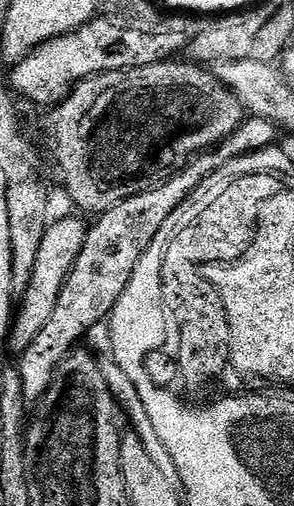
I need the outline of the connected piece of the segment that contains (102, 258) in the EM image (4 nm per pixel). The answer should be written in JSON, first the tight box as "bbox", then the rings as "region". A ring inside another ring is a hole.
{"bbox":[17,118,277,404],"region":[[[248,118],[240,123],[224,143],[212,147],[202,155],[194,156],[187,168],[174,175],[165,185],[121,201],[121,205],[109,209],[88,226],[85,245],[61,289],[53,317],[49,317],[45,329],[37,333],[33,345],[29,345],[29,349],[25,349],[18,360],[17,370],[23,382],[23,398],[28,404],[38,404],[43,398],[49,385],[55,382],[60,365],[78,344],[75,342],[85,338],[102,319],[104,322],[114,311],[143,253],[153,245],[153,237],[161,233],[161,225],[173,218],[176,214],[174,211],[202,185],[203,179],[214,180],[215,174],[234,159],[272,146],[276,142],[275,135],[277,136],[277,129],[271,123],[264,119]]]}

